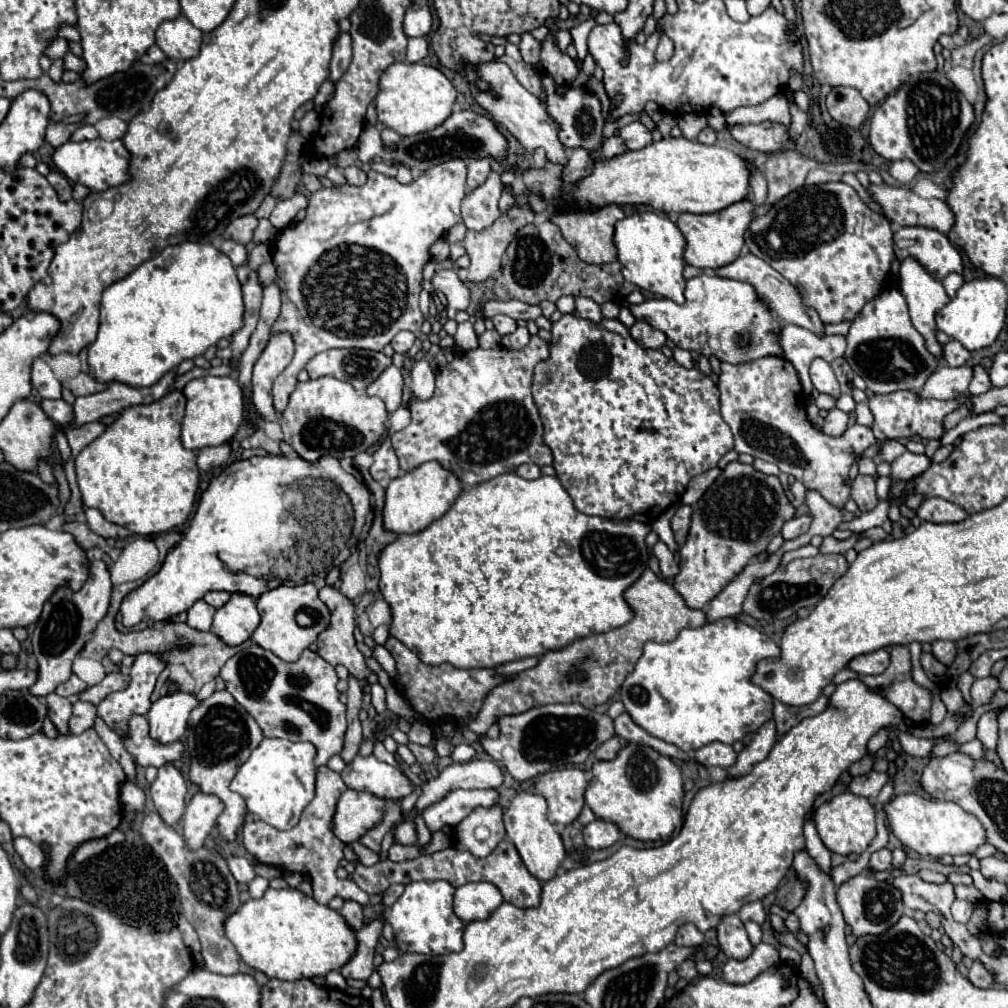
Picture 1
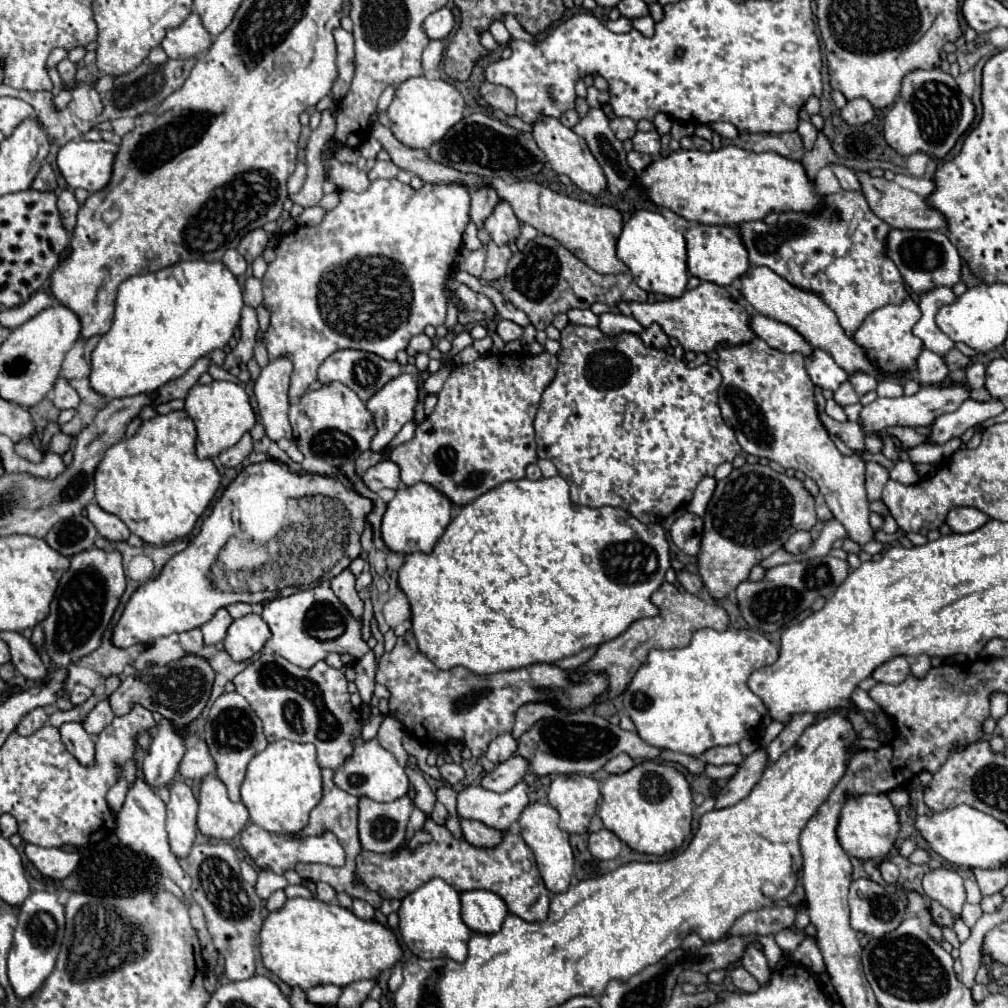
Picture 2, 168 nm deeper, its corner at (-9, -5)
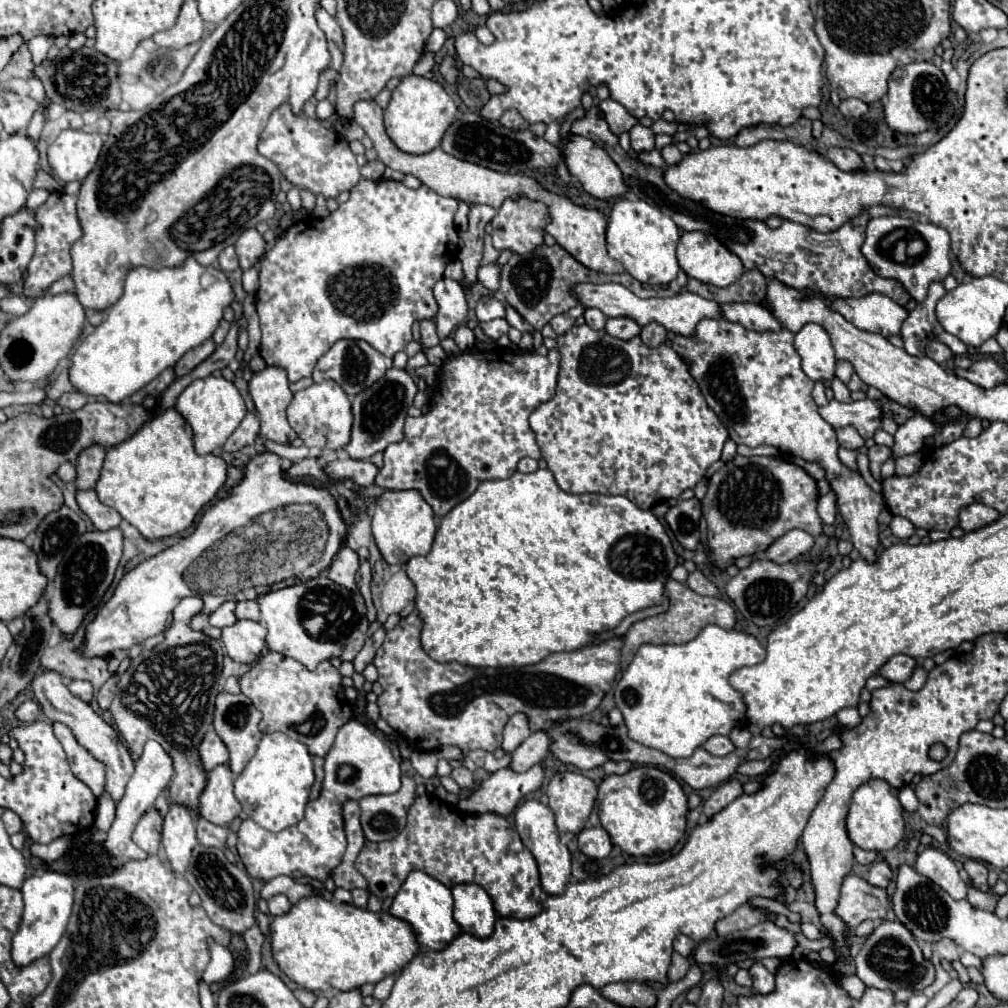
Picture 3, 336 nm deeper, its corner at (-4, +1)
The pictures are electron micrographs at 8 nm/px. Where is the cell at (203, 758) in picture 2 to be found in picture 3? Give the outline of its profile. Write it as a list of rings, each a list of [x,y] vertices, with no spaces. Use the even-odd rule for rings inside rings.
[[[209,730],[199,746],[199,754],[201,754],[201,762],[205,766],[205,770],[213,770],[219,764],[229,762],[229,750],[223,744],[223,740],[217,736],[215,730]]]

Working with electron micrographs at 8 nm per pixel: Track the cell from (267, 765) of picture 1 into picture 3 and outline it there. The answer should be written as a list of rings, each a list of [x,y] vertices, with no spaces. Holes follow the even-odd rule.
[[[283,732],[263,734],[255,756],[235,778],[235,798],[241,802],[243,812],[259,826],[279,832],[303,820],[303,810],[309,800],[313,784],[313,762],[307,746],[289,738]]]

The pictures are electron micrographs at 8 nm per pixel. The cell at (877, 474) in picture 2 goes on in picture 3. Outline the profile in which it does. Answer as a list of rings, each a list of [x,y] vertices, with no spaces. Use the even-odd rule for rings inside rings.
[[[875,444],[873,448],[869,448],[871,472],[873,472],[873,476],[875,476],[877,480],[881,480],[881,478],[879,478],[879,470],[881,470],[881,464],[883,464],[889,456],[891,456],[891,448],[889,448],[889,446],[879,446],[879,444]]]

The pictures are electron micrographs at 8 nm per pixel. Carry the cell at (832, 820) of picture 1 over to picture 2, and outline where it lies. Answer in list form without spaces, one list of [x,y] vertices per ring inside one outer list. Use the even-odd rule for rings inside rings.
[[[860,794],[850,798],[842,810],[838,820],[838,842],[848,856],[868,860],[868,858],[884,858],[896,842],[898,836],[898,816],[886,794]]]

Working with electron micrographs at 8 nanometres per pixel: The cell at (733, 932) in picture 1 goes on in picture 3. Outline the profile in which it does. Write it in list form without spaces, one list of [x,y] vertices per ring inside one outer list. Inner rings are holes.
[[[753,964],[753,968],[749,970],[753,976],[753,990],[755,994],[769,994],[775,990],[775,976],[771,972],[765,970],[763,964]]]

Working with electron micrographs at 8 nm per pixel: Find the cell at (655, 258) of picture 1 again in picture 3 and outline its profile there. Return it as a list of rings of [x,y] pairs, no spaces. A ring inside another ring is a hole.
[[[623,198],[617,200],[609,214],[607,224],[607,252],[613,260],[619,260],[625,270],[643,284],[669,284],[679,272],[675,248],[679,242],[679,228],[655,206],[643,200]]]

